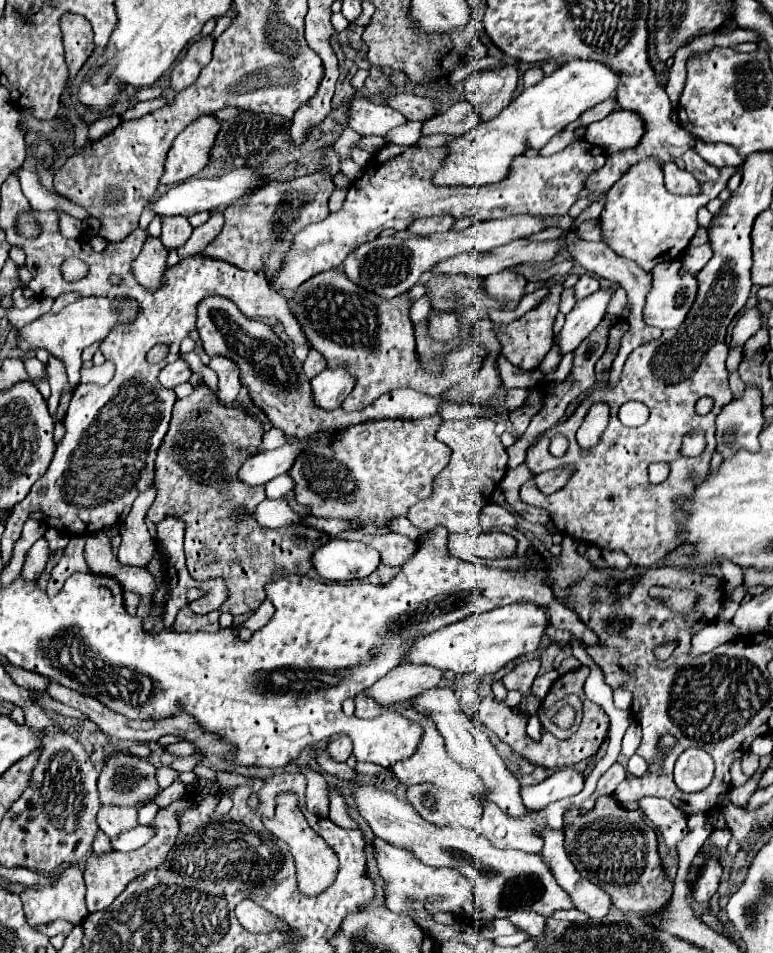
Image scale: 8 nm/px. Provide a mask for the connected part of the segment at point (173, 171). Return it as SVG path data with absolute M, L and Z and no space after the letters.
M200 116L188 124L168 152L160 184L178 184L196 176L210 162L218 128L220 120L214 116Z

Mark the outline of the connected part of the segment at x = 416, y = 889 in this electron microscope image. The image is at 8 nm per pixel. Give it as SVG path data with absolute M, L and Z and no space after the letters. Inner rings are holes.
M374 838L374 848L376 848L376 862L380 868L380 874L386 880L386 906L391 911L407 914L410 912L409 904L418 900L423 903L431 915L438 912L452 912L462 918L472 918L478 912L474 906L474 894L472 894L470 882L460 872L456 872L452 868L426 866L418 858L410 856L410 852L406 852L402 848L394 848L380 838ZM396 888L400 888L400 890L396 890ZM433 895L440 896L441 900L429 903L427 899Z

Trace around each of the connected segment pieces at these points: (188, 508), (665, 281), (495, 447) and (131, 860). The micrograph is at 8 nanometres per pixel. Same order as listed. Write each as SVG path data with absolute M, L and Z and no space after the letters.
M196 386L188 398L176 400L172 410L170 428L162 440L156 458L156 500L148 510L148 520L160 524L166 516L176 516L186 524L184 552L186 566L194 580L208 580L210 574L226 580L228 598L222 608L208 614L194 614L192 610L180 610L174 620L174 630L206 630L216 632L220 628L218 616L230 612L242 616L254 612L264 600L264 584L272 580L274 572L284 570L288 574L308 574L314 570L310 556L322 544L334 538L348 538L370 544L380 552L382 564L400 566L416 552L416 544L404 534L370 536L362 532L348 532L330 536L306 524L290 524L278 530L260 526L252 512L266 498L264 486L250 488L238 480L238 468L252 454L262 452L264 428L244 412L218 404L208 386Z
M678 260L662 262L654 266L652 276L652 290L646 298L646 306L644 306L644 322L650 326L656 326L660 330L668 330L668 328L678 328L686 314L690 312L696 296L698 296L698 280L694 276L682 276L679 274L682 264Z
M490 416L472 420L446 420L438 428L438 440L452 448L448 466L436 476L434 492L430 498L414 504L408 510L408 520L420 528L430 530L438 524L446 526L448 532L468 532L478 526L480 510L490 502L492 492L506 474L508 454L494 434L496 422Z
M182 796L182 798L178 798L174 804L166 806L164 810L160 810L158 816L156 816L154 822L152 822L152 824L156 826L156 834L154 834L154 838L152 838L148 844L144 844L142 848L138 848L138 850L134 850L134 852L126 852L126 854L124 854L124 852L110 852L110 854L106 854L106 856L94 856L94 854L92 854L92 856L88 858L84 870L84 880L86 885L85 902L89 913L108 908L108 906L118 898L118 894L124 892L126 884L130 884L134 878L146 874L150 868L162 866L162 860L166 860L166 856L168 856L168 852L170 852L170 848L172 848L172 844L174 844L174 840L176 840L176 836L178 836L178 832L180 832L178 816L180 816L186 808L190 808L190 798L188 798L188 796Z

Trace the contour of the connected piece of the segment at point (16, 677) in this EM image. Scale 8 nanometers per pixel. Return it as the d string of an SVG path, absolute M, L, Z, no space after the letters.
M6 666L6 672L12 676L14 682L18 682L22 688L34 688L34 690L46 690L50 680L34 674L34 672L26 672L22 668L16 668L16 666Z

